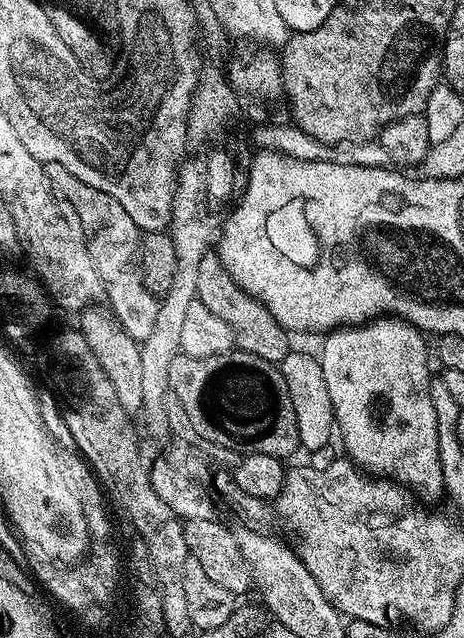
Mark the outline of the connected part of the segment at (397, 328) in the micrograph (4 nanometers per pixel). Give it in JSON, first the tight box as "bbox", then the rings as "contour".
{"bbox":[317,316,443,499],"contour":[[[384,316],[373,318],[370,322],[365,322],[361,326],[344,326],[337,330],[332,330],[326,335],[323,342],[323,351],[318,351],[317,357],[321,364],[321,372],[325,372],[325,388],[329,388],[329,400],[333,400],[333,412],[337,423],[338,437],[343,437],[343,446],[346,457],[350,458],[360,470],[372,475],[390,478],[406,486],[408,490],[414,492],[420,499],[443,498],[443,473],[441,472],[441,456],[437,448],[437,414],[433,412],[433,396],[431,395],[431,366],[427,363],[427,342],[423,331],[417,329],[413,324],[409,324],[403,318],[394,316]]]}

